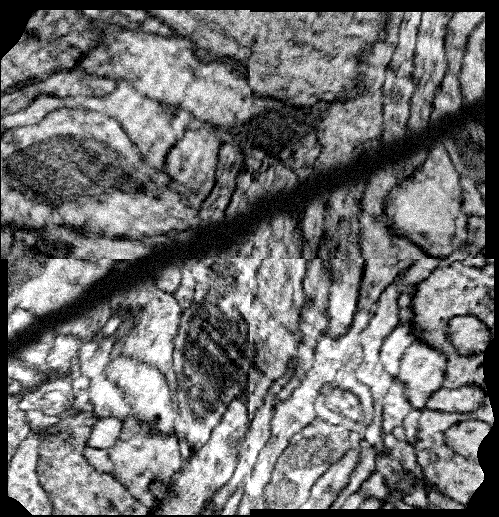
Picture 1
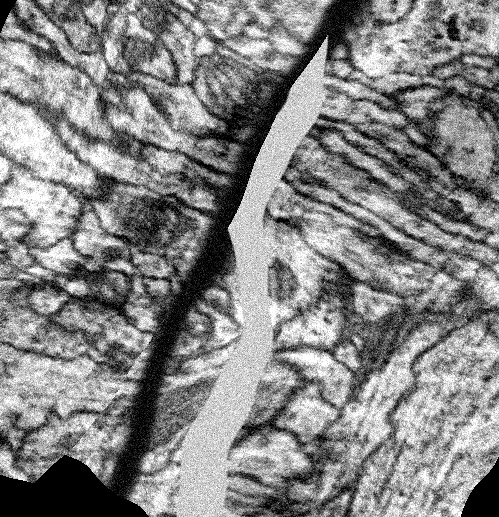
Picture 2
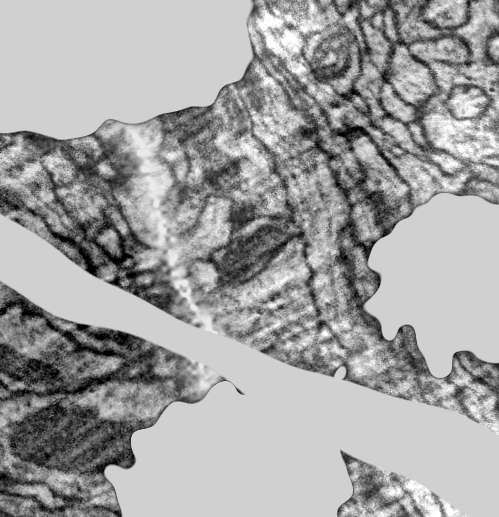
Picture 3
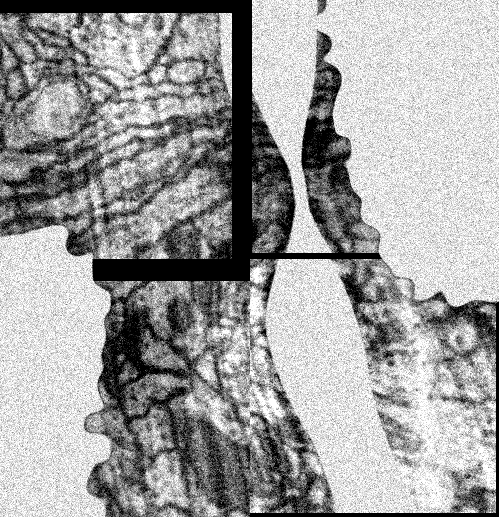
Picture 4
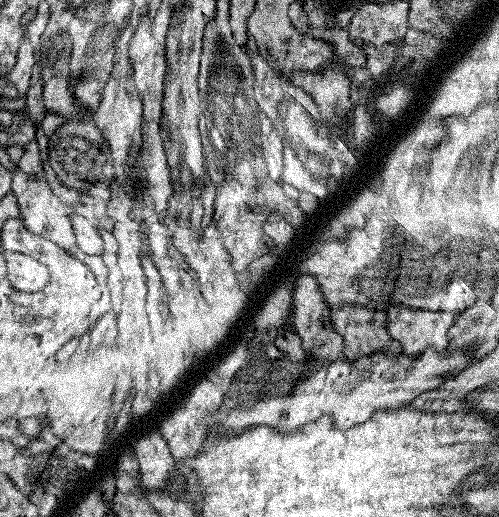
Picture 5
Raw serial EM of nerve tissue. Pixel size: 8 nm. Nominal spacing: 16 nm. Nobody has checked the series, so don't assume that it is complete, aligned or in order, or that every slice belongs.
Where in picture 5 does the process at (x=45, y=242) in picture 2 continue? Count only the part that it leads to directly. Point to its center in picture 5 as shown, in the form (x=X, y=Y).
(x=272, y=30)

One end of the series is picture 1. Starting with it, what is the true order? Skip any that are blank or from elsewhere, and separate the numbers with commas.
1, 3, 5, 4, 2

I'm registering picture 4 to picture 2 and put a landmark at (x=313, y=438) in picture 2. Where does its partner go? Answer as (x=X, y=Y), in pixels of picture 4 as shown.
(x=143, y=452)

